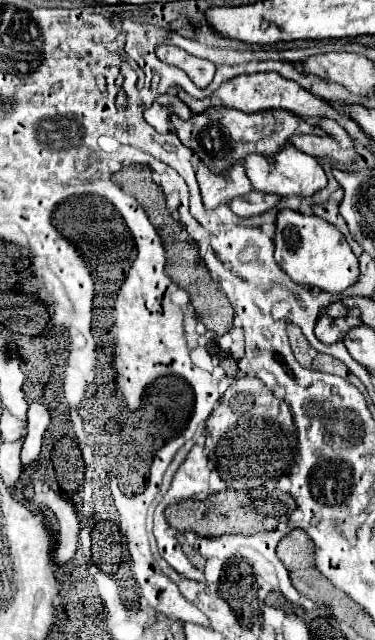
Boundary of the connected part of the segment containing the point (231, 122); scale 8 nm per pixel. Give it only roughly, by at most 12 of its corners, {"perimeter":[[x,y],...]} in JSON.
{"perimeter":[[291,110],[171,116],[179,140],[223,174],[325,130]]}

